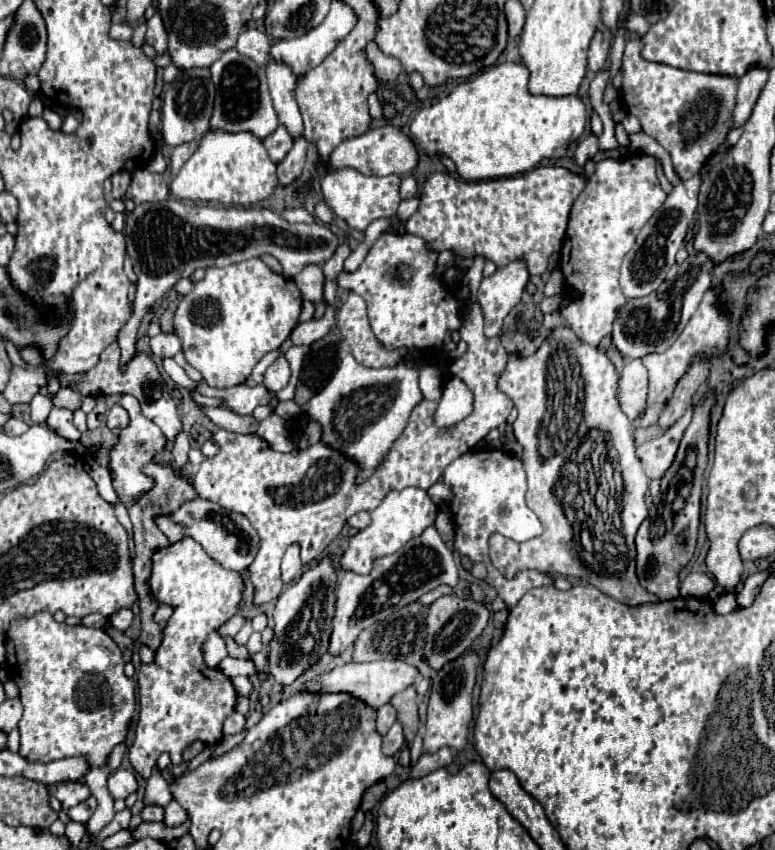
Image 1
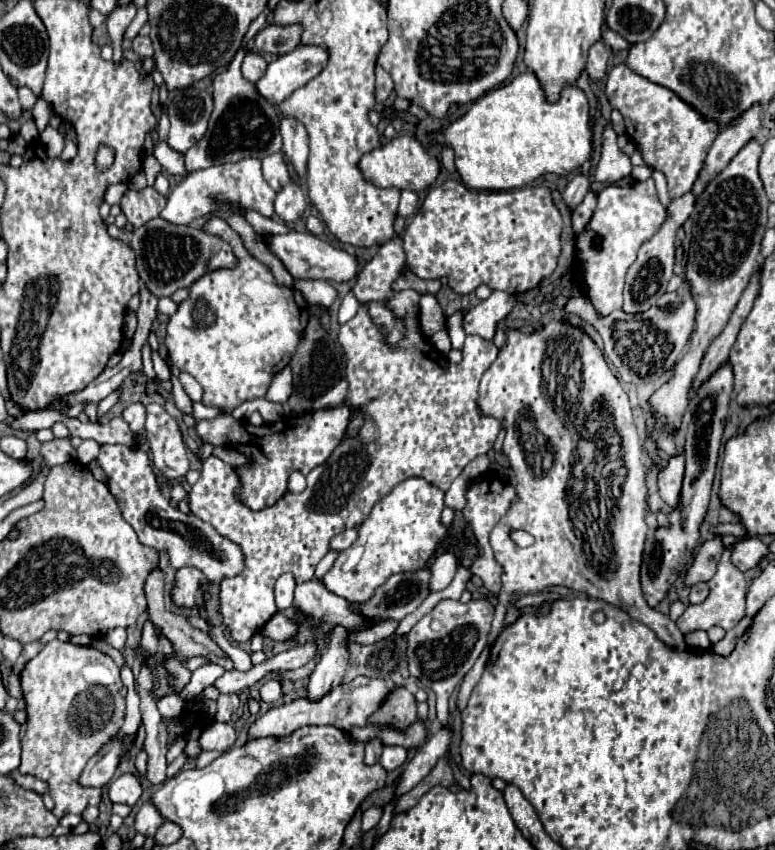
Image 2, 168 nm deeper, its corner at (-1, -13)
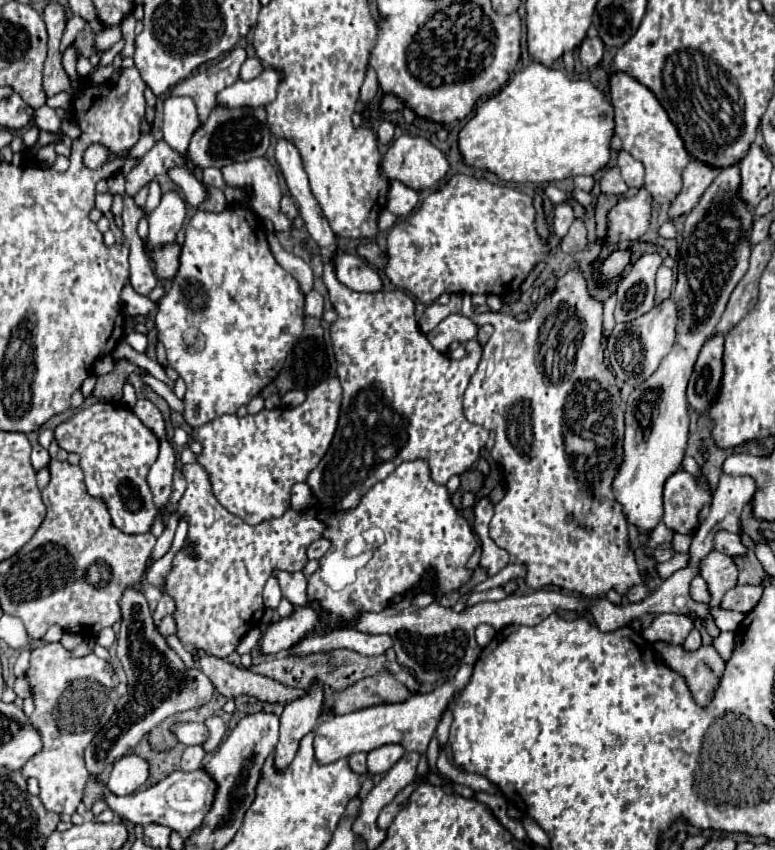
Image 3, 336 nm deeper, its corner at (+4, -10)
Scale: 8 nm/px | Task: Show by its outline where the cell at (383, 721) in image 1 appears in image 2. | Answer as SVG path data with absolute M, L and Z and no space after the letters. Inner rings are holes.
M373 739L365 745L365 765L375 765L379 755L383 751L383 745L379 743L379 739Z

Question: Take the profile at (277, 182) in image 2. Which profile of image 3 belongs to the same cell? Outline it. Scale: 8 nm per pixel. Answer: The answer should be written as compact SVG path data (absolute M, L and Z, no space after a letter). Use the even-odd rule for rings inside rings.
M252 158L246 162L230 164L222 168L222 176L232 188L242 188L246 184L252 186L252 212L270 220L276 232L290 230L290 220L280 212L282 192L278 186L278 172L266 158Z

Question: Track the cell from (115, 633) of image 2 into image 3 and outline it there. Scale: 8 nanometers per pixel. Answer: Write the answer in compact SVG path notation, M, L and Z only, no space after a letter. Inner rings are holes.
M102 628L102 632L96 634L96 642L104 648L110 648L114 642L116 642L116 634L112 628Z

